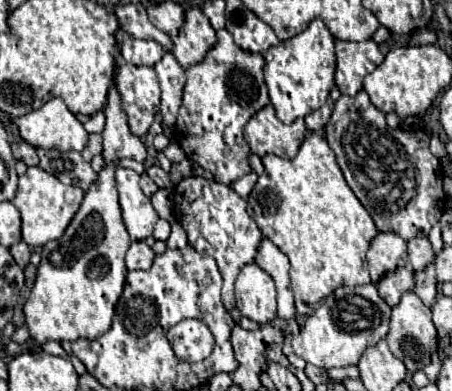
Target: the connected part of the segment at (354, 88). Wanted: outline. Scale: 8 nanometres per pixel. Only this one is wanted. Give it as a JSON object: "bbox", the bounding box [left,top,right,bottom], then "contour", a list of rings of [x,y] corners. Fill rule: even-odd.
{"bbox":[335,39,383,97],"contour":[[[373,39],[351,43],[351,41],[335,41],[337,55],[337,71],[335,83],[343,95],[355,97],[363,89],[365,75],[373,73],[377,65],[383,61],[379,45]]]}

